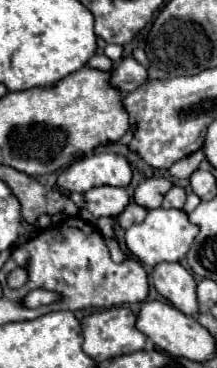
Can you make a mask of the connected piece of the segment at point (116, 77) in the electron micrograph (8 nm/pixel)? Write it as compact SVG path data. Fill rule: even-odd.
M125 57L119 61L119 65L115 69L111 69L111 87L115 87L117 91L125 91L129 93L131 89L137 89L139 85L143 85L143 81L147 81L147 71L141 63L137 63L133 57Z

